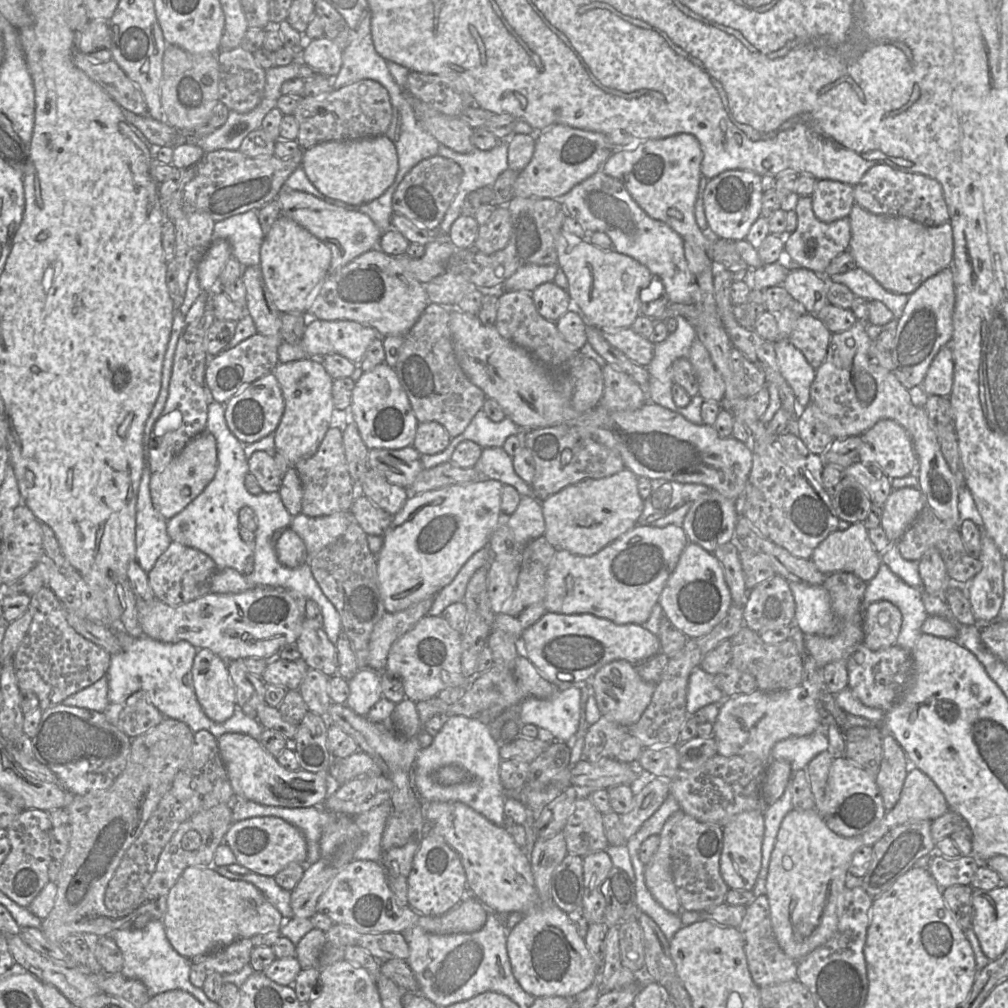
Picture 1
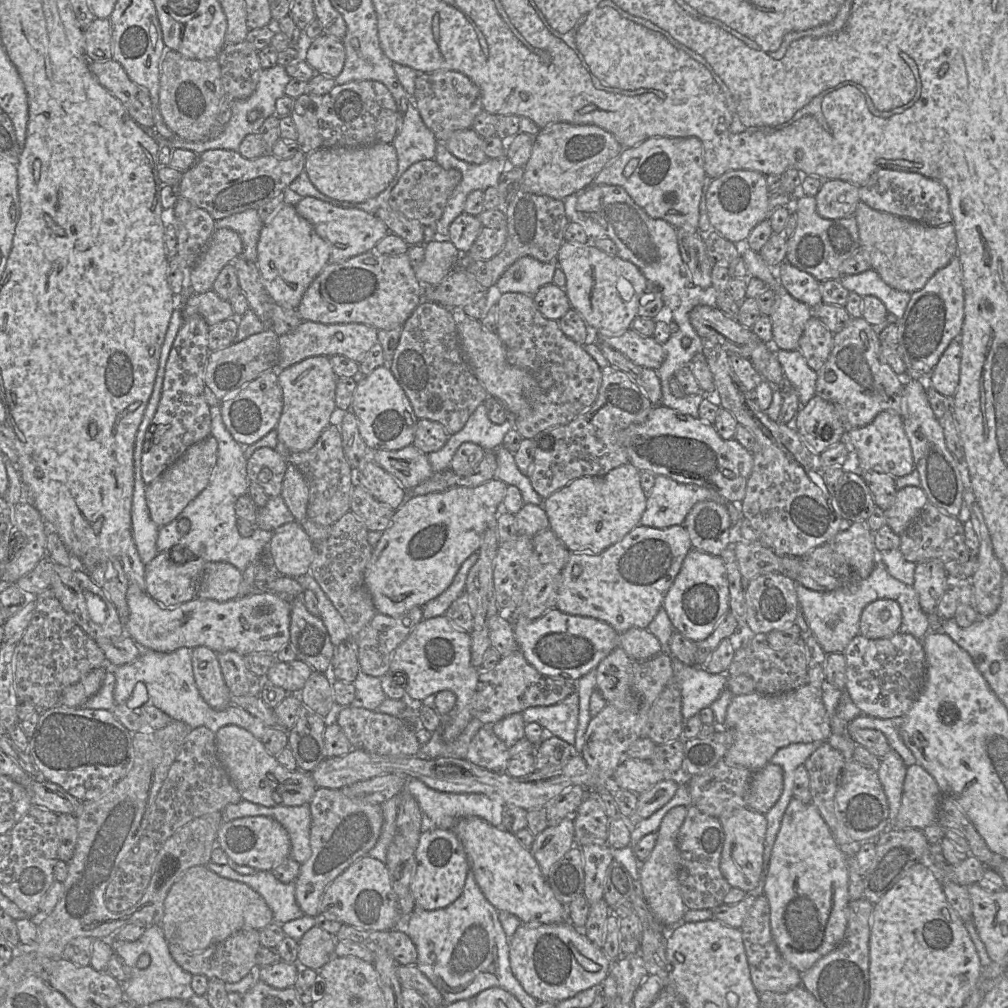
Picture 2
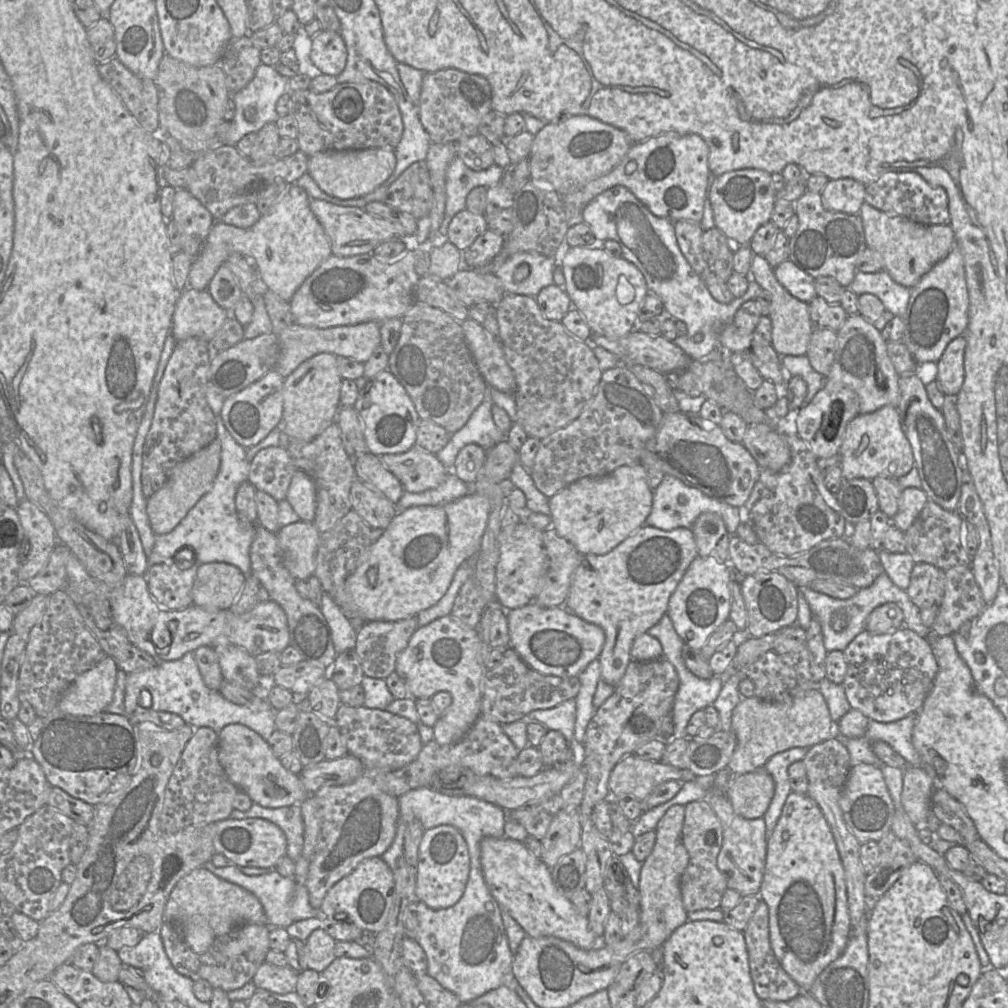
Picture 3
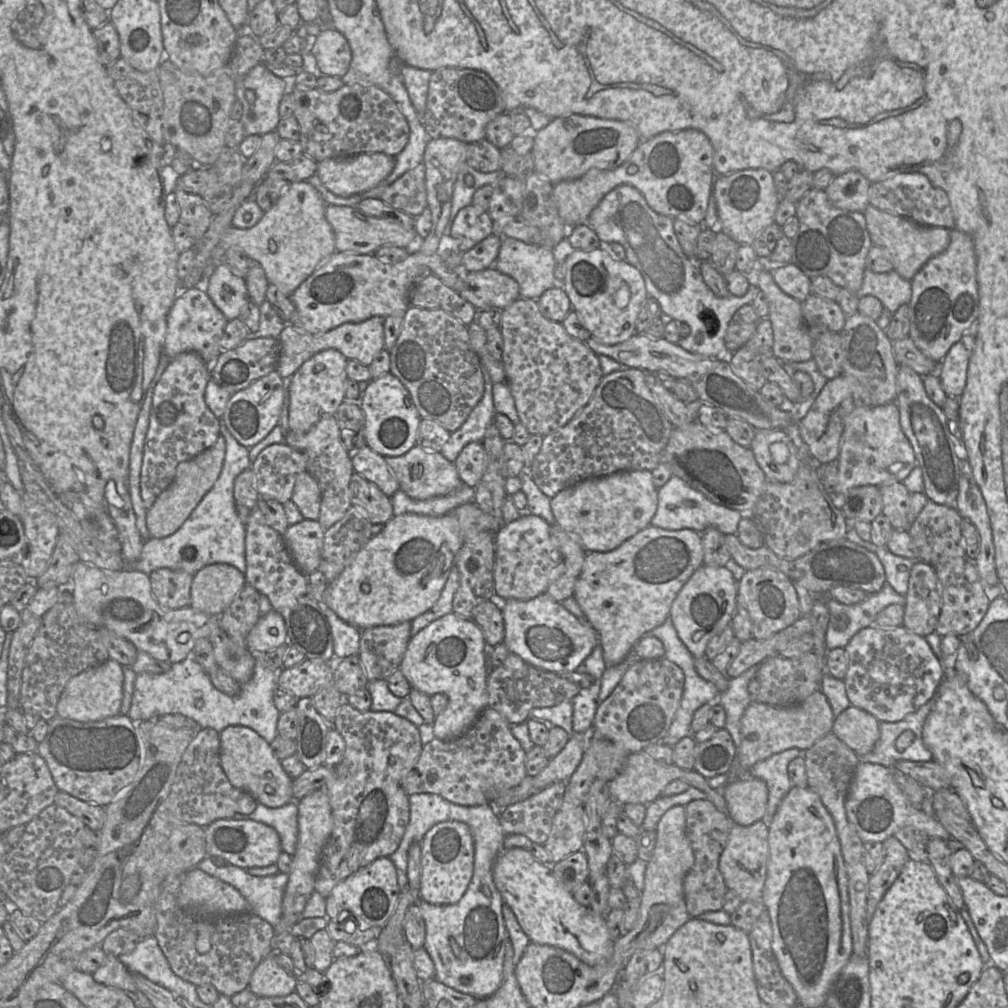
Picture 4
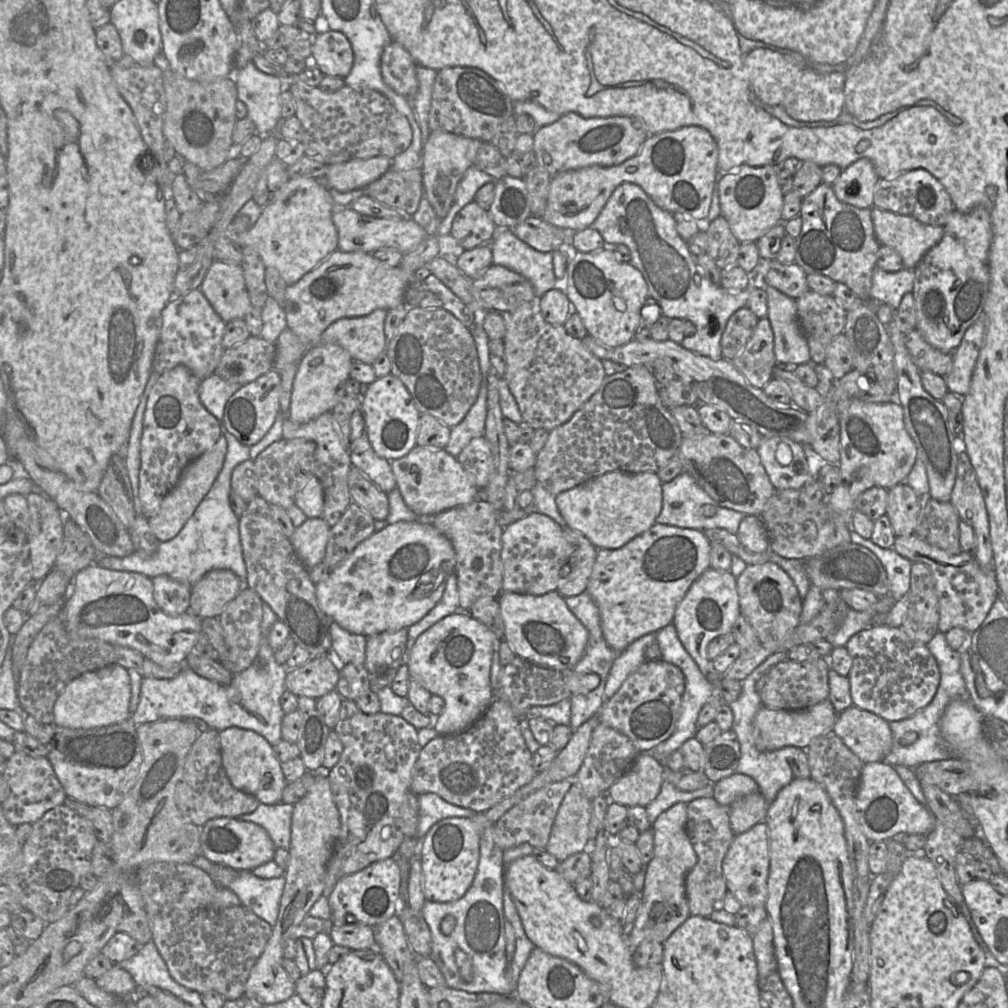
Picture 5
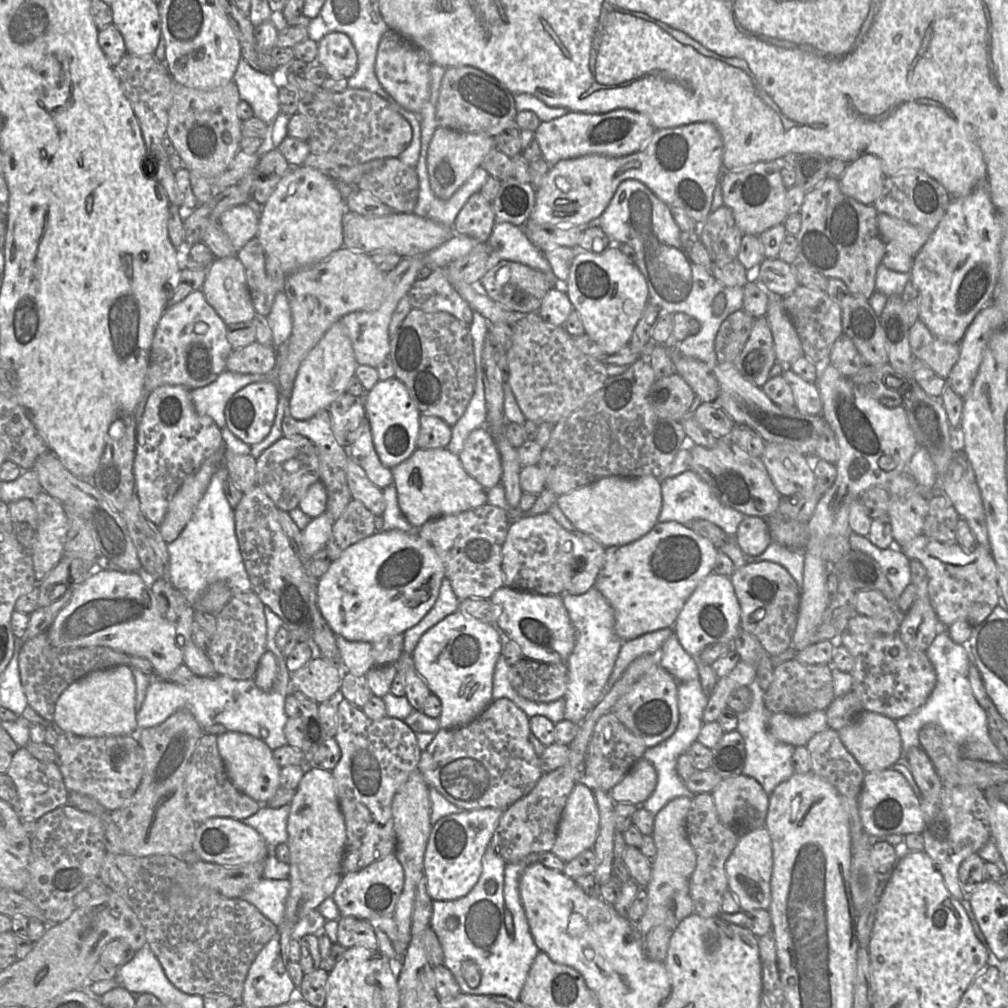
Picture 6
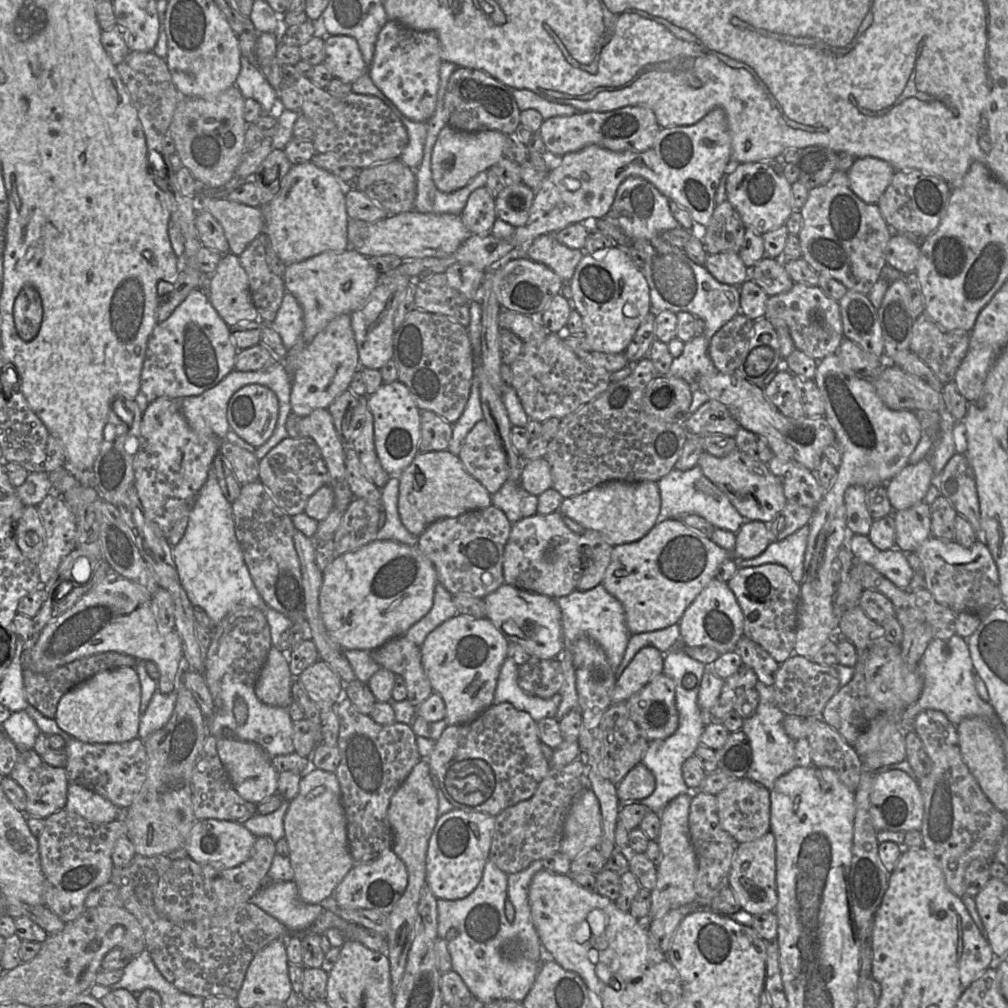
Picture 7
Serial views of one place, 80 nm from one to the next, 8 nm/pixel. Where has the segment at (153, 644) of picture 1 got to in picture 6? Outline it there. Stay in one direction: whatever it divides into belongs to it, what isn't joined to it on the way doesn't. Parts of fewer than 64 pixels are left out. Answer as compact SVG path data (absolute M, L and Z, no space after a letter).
M283 654L277 655L276 662L278 677L275 687L270 692L261 690L254 679L236 680L226 675L211 678L193 675L183 684L151 677L141 709L136 714L138 728L157 726L177 710L186 709L203 727L221 724L229 731L249 734L263 740L274 751L288 744L284 734L284 727L288 720L285 700L292 691L286 658Z

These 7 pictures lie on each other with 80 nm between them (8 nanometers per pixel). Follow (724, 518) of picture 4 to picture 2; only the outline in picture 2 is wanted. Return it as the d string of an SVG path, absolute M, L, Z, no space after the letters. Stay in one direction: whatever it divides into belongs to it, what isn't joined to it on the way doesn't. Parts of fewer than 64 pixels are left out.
M658 475L656 476L651 493L647 497L646 509L641 517L640 524L647 527L665 529L674 525L683 525L691 508L700 501L712 500L724 504L729 512L732 525L736 525L742 519L739 504L741 502L727 502L716 491L691 484L678 483L675 480Z

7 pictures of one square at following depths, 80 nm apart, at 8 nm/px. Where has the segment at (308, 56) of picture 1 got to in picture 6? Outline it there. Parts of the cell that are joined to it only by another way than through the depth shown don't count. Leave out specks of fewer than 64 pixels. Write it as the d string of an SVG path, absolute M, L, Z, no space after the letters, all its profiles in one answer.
M330 32L318 42L317 63L322 65L328 76L348 79L358 67L358 57L352 40L342 32Z

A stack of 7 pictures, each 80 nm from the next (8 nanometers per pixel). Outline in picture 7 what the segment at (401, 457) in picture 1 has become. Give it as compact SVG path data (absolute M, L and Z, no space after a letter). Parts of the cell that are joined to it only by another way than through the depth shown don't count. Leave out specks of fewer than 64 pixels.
M448 449L419 451L398 478L400 519L405 528L417 537L428 525L439 519L454 518L492 505L492 495L466 471L459 456L452 454Z

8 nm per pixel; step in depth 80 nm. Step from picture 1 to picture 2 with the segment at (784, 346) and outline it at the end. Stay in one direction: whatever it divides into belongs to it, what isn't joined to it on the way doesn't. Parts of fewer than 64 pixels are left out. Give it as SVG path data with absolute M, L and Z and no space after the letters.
M776 349L776 356L789 387L798 394L800 405L807 405L816 395L817 372L808 366L799 349Z

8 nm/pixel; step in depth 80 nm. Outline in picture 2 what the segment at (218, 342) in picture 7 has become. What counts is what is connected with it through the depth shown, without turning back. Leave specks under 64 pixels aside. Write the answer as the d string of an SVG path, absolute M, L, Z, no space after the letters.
M213 290L188 295L181 301L180 308L184 319L199 314L208 326L234 317L230 301L222 299Z

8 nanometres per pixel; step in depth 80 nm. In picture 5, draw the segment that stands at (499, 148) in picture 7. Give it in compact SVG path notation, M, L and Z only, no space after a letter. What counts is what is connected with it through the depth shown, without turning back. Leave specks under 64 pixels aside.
M432 131L423 148L423 187L435 214L443 219L453 202L456 188L469 167L474 165L482 141L445 131Z

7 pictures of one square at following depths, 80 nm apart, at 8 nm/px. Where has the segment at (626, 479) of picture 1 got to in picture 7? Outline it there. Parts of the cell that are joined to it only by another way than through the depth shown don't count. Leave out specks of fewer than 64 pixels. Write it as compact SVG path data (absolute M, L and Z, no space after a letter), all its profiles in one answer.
M611 480L582 494L564 498L559 510L586 530L600 533L612 546L643 538L658 522L660 492L657 482Z

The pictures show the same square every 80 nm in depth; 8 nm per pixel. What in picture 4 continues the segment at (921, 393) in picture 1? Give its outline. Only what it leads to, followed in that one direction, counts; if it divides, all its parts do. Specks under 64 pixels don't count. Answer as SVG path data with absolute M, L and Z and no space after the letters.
M974 331L967 332L952 345L941 361L939 378L942 389L948 397L959 398L963 393L967 381L968 364L974 347Z

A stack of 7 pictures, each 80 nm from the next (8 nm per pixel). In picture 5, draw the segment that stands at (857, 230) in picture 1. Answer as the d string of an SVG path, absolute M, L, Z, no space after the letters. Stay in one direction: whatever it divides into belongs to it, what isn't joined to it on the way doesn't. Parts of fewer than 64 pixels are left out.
M871 207L875 235L881 245L892 247L902 258L904 267L914 269L923 256L943 237L944 228L922 223L914 217L900 215L889 210Z

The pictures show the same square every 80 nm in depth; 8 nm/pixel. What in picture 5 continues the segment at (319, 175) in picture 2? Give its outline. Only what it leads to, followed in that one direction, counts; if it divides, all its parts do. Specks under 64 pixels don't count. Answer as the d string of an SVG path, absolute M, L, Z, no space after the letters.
M376 156L369 159L354 159L330 164L325 175L329 185L340 191L349 192L366 188L392 167L392 159Z

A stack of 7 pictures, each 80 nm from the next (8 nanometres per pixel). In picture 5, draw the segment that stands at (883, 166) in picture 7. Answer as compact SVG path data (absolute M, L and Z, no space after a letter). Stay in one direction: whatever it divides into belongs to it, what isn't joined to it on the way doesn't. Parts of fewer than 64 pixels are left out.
M860 158L842 169L831 186L839 201L870 209L879 179L873 163L868 158Z

